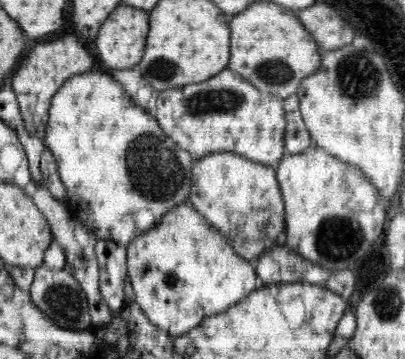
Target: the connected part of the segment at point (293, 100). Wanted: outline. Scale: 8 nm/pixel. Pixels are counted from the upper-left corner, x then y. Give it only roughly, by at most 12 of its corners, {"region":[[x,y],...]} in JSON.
{"region":[[297,94],[285,98],[286,154],[313,146]]}

